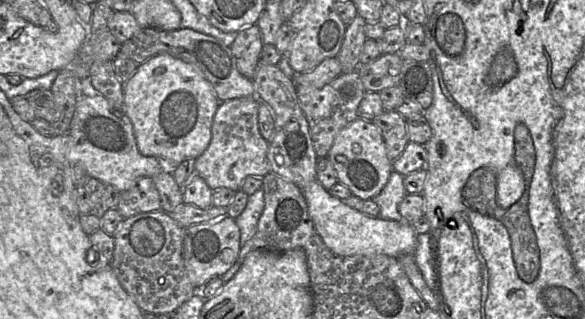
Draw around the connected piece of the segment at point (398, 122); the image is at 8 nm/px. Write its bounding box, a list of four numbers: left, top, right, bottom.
[372,111,409,161]

